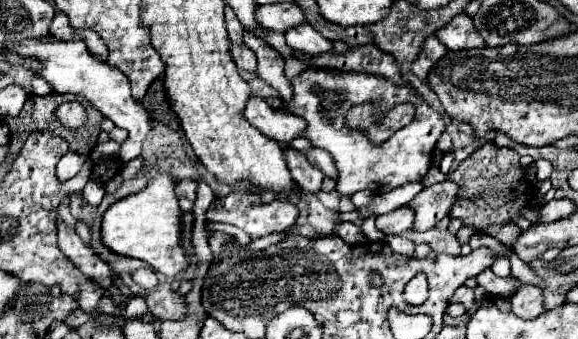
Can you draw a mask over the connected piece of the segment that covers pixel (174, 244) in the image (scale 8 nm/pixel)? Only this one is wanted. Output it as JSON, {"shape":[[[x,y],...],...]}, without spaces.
{"shape":[[[158,174],[148,180],[146,188],[130,194],[118,202],[114,202],[102,216],[102,228],[100,238],[104,246],[118,254],[128,258],[138,258],[142,262],[148,262],[156,272],[174,278],[182,270],[190,266],[190,258],[180,248],[180,206],[178,198],[174,194],[174,182],[168,174]]]}

